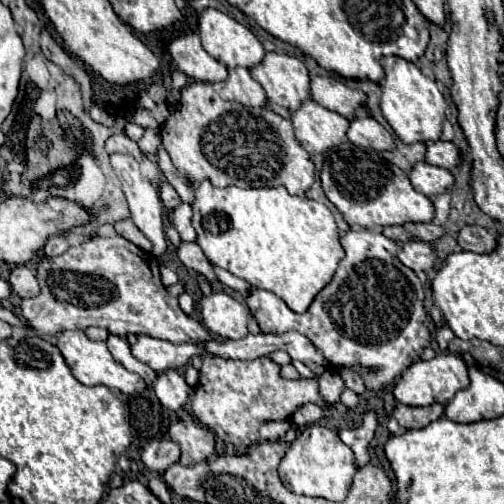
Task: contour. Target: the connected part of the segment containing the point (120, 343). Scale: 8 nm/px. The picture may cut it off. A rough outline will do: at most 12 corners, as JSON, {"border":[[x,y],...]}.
{"border":[[119,336],[107,338],[107,348],[127,370],[147,384],[155,374],[147,364],[135,360],[129,344]]}

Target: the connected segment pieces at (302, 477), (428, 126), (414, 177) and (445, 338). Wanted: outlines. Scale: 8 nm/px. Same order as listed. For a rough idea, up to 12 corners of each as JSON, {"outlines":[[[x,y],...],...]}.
{"outlines":[[[307,426],[279,464],[301,496],[347,498],[357,464],[335,430]],[[383,56],[381,112],[405,142],[435,142],[445,98],[413,62]],[[417,162],[409,174],[413,188],[425,196],[453,186],[449,170]],[[443,326],[435,335],[439,348],[448,349],[455,335],[448,326]]]}

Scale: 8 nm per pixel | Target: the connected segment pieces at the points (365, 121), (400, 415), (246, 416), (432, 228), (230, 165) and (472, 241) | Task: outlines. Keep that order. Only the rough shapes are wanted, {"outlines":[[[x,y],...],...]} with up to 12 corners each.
{"outlines":[[[371,116],[351,118],[357,148],[391,150],[393,136]],[[397,404],[393,418],[405,430],[425,428],[443,416],[443,406]],[[203,356],[191,410],[235,448],[327,402],[269,358]],[[409,222],[403,224],[413,238],[435,242],[445,234],[443,226]],[[181,90],[161,140],[195,188],[285,186],[313,160],[291,120]],[[465,226],[457,242],[477,254],[493,252],[497,238],[481,226]]]}

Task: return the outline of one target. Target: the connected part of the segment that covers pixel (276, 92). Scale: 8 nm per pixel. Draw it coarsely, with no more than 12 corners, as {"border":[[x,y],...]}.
{"border":[[267,52],[251,68],[271,102],[289,110],[311,98],[307,68]]}

